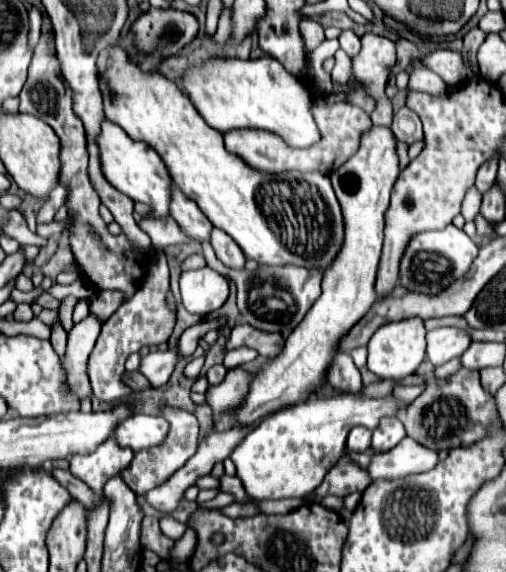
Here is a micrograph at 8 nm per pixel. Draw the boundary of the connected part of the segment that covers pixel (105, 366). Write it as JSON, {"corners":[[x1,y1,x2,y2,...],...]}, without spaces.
{"corners":[[158,252,150,266,148,272,136,290,136,294,126,300,110,318,104,322,102,334,96,342,96,348,92,350,90,358,90,378,92,378,92,390,94,396,100,402,122,402,128,396,134,394,134,390,122,380,124,376,124,364,132,352,138,352,142,346,150,344,162,344,168,342,174,322,176,322,176,312,168,306,168,290,170,290,170,274,168,274,168,264,166,256]]}

